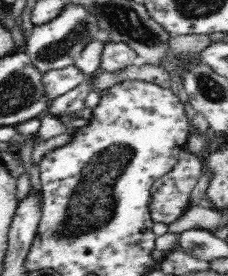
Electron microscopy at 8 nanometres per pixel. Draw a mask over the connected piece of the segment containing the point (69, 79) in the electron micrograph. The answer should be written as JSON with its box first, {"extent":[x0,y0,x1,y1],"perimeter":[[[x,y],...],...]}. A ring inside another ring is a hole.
{"extent":[41,65,85,104],"perimeter":[[[75,65],[41,72],[41,82],[47,104],[52,103],[57,97],[62,97],[64,93],[72,91],[82,81],[85,81],[84,74]]]}

